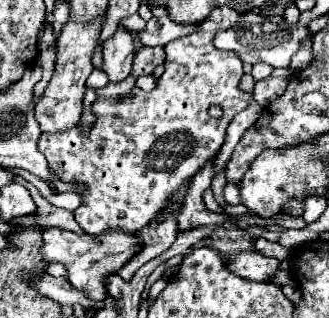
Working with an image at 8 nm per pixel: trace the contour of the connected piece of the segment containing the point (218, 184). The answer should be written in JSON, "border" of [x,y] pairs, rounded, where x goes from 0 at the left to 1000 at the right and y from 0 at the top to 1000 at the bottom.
{"border":[[[672,538],[672,550],[660,550],[660,557],[647,563],[647,575],[641,575],[641,594],[647,601],[650,623],[672,651],[690,645],[678,616],[678,594],[684,582],[690,582],[690,569],[684,569],[684,550],[678,550],[678,538]]]}

